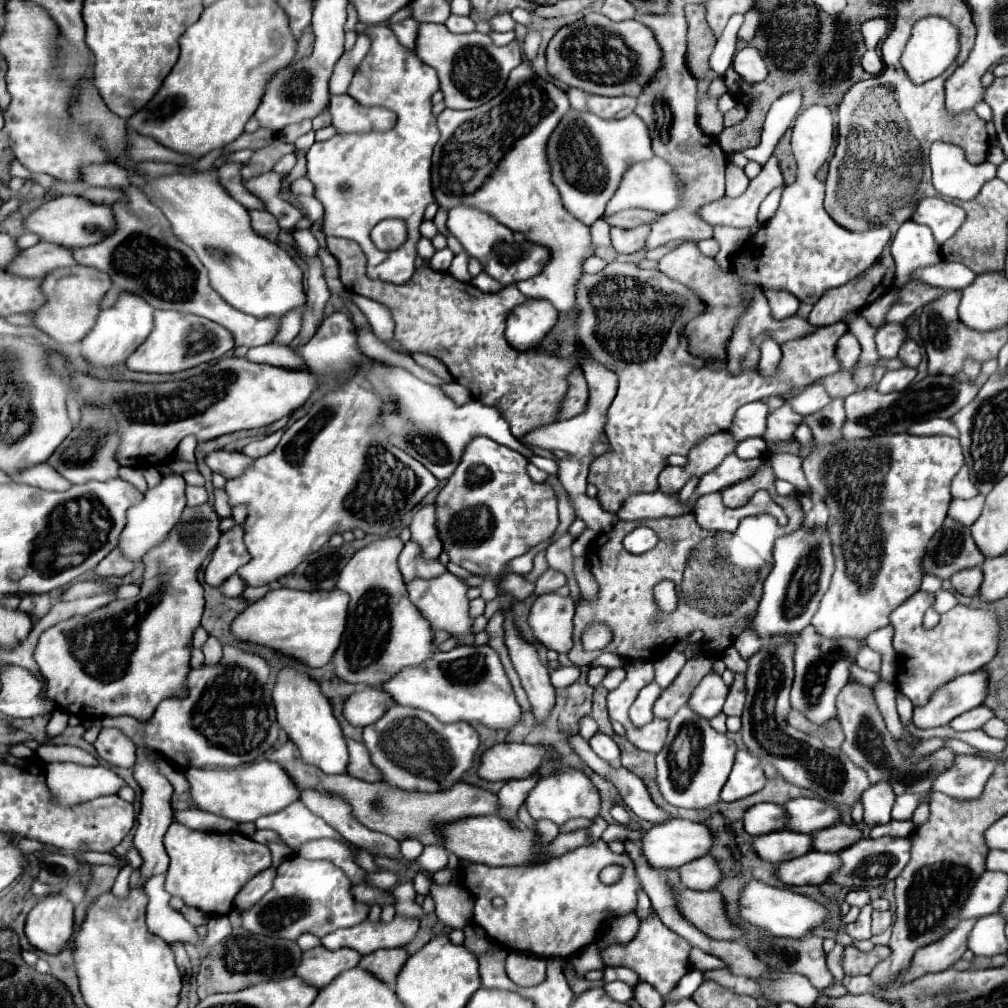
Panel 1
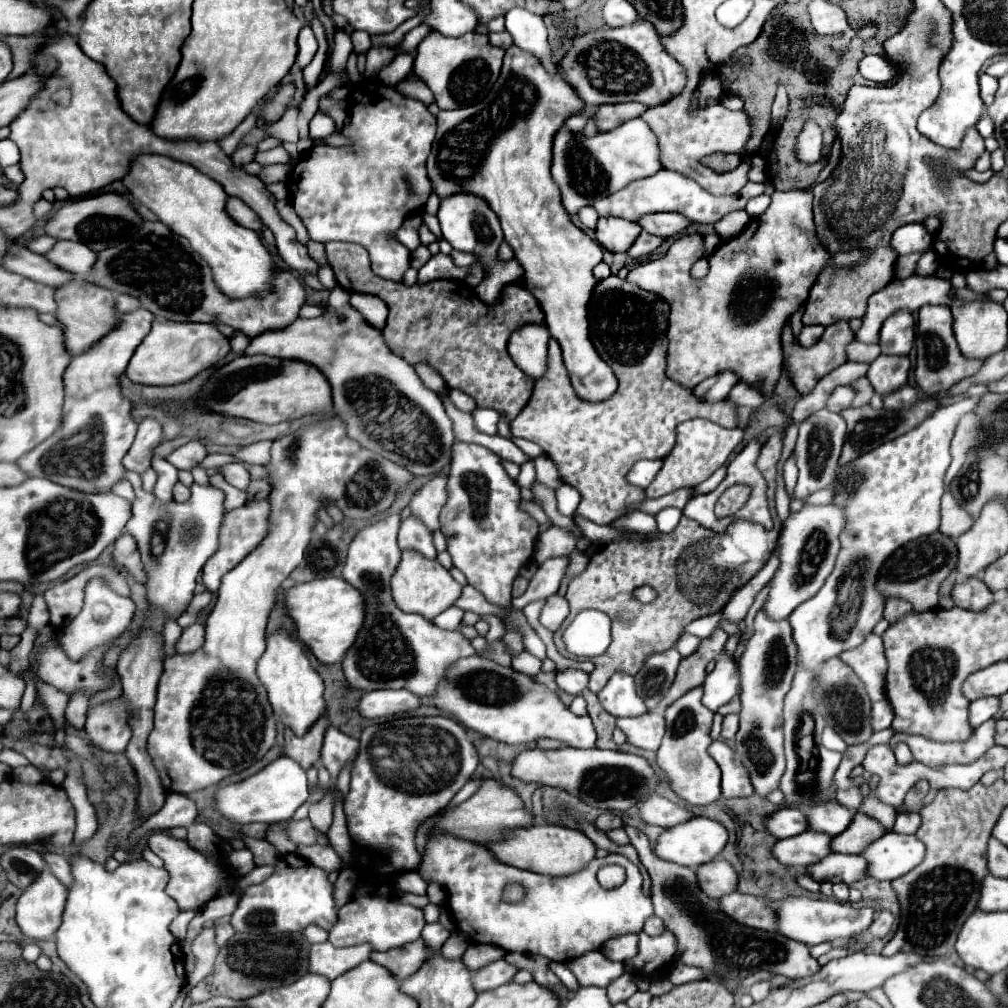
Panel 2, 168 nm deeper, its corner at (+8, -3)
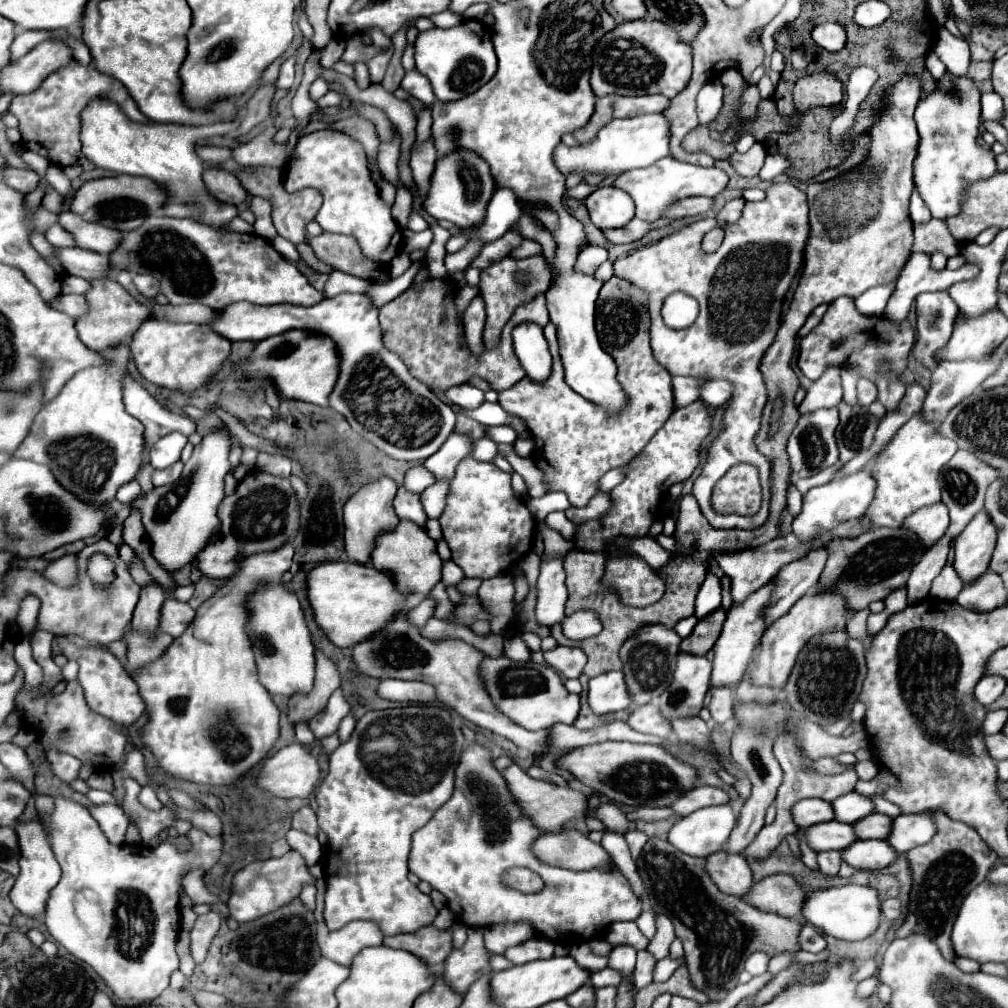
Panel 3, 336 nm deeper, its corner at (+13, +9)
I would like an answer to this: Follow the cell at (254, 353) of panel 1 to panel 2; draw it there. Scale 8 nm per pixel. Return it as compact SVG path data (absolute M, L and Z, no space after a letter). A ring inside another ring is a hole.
M234 333L234 337L232 337L232 351L236 355L244 355L248 347L250 347L250 339L244 337L242 333Z

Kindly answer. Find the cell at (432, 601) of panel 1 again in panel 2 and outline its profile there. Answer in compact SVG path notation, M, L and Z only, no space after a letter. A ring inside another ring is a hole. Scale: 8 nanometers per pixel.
M416 551L402 553L402 561L396 573L392 575L390 585L392 585L392 595L396 605L406 613L422 615L424 619L434 619L438 613L452 607L462 593L460 583L454 581L450 571L446 571L438 561L430 561Z

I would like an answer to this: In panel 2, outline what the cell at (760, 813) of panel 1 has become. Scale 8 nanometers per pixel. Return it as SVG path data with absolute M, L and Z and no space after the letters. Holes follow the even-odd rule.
M786 807L766 815L764 827L776 839L786 839L786 837L798 835L808 829L806 817L802 815L802 811L800 809L786 809Z

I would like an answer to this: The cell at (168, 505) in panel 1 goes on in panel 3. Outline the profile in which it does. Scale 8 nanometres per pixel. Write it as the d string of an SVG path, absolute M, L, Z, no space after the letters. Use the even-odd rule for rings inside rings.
M169 433L161 437L151 449L151 465L155 469L165 469L179 461L183 447L187 445L187 437L183 433Z

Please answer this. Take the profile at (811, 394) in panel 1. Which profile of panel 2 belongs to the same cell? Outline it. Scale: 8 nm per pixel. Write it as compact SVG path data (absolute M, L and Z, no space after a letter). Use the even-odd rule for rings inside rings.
M838 387L830 393L830 397L826 399L826 409L832 411L832 413L840 413L842 409L850 407L850 401L852 401L854 393L850 387Z

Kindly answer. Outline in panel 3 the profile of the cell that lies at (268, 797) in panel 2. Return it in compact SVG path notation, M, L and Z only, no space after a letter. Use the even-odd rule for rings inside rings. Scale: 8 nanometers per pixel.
M301 743L279 749L263 765L257 785L277 797L309 797L319 781L317 755Z

